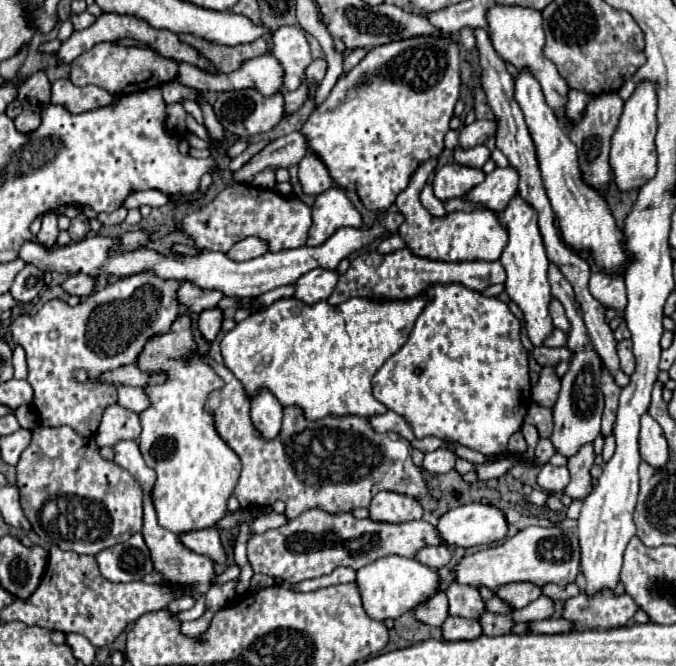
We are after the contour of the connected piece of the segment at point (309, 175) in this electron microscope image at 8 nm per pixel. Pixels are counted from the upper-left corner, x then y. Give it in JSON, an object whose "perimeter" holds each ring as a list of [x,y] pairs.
{"perimeter":[[[308,153],[300,163],[298,163],[298,179],[302,183],[304,193],[308,195],[320,195],[322,191],[330,189],[334,185],[326,165],[316,157],[316,153]]]}

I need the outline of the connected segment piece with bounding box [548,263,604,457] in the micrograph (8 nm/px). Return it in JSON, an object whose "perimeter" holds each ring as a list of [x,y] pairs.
{"perimeter":[[[552,263],[548,269],[548,281],[552,285],[552,297],[558,299],[566,309],[566,317],[570,321],[570,331],[566,333],[566,347],[572,353],[570,367],[568,367],[566,375],[560,379],[562,385],[560,385],[560,397],[554,405],[554,431],[552,431],[550,439],[552,439],[554,447],[558,449],[558,453],[562,453],[564,457],[570,457],[584,443],[594,441],[596,435],[600,433],[600,419],[602,419],[602,409],[604,409],[604,397],[602,397],[602,389],[600,389],[602,361],[600,361],[598,353],[592,349],[584,319],[580,313],[580,305],[576,305],[576,297],[572,293],[572,285],[560,273],[560,269]]]}

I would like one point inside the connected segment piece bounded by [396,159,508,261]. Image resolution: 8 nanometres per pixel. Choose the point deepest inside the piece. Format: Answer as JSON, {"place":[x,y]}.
{"place":[458,236]}

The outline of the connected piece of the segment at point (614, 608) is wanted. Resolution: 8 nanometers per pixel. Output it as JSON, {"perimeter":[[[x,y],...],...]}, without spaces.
{"perimeter":[[[608,589],[608,593],[588,597],[588,593],[582,591],[578,597],[566,601],[564,617],[570,619],[576,629],[612,629],[632,621],[638,609],[628,593],[616,595],[614,589]]]}

